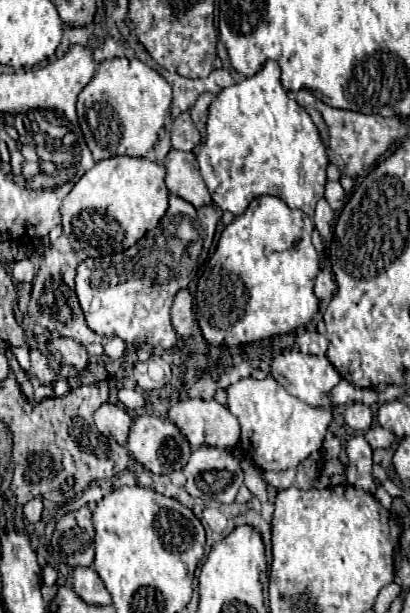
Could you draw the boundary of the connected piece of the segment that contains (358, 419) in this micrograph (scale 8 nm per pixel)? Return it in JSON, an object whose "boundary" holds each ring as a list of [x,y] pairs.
{"boundary":[[[352,403],[344,411],[344,421],[354,429],[354,431],[366,431],[372,425],[372,409],[364,403]]]}

